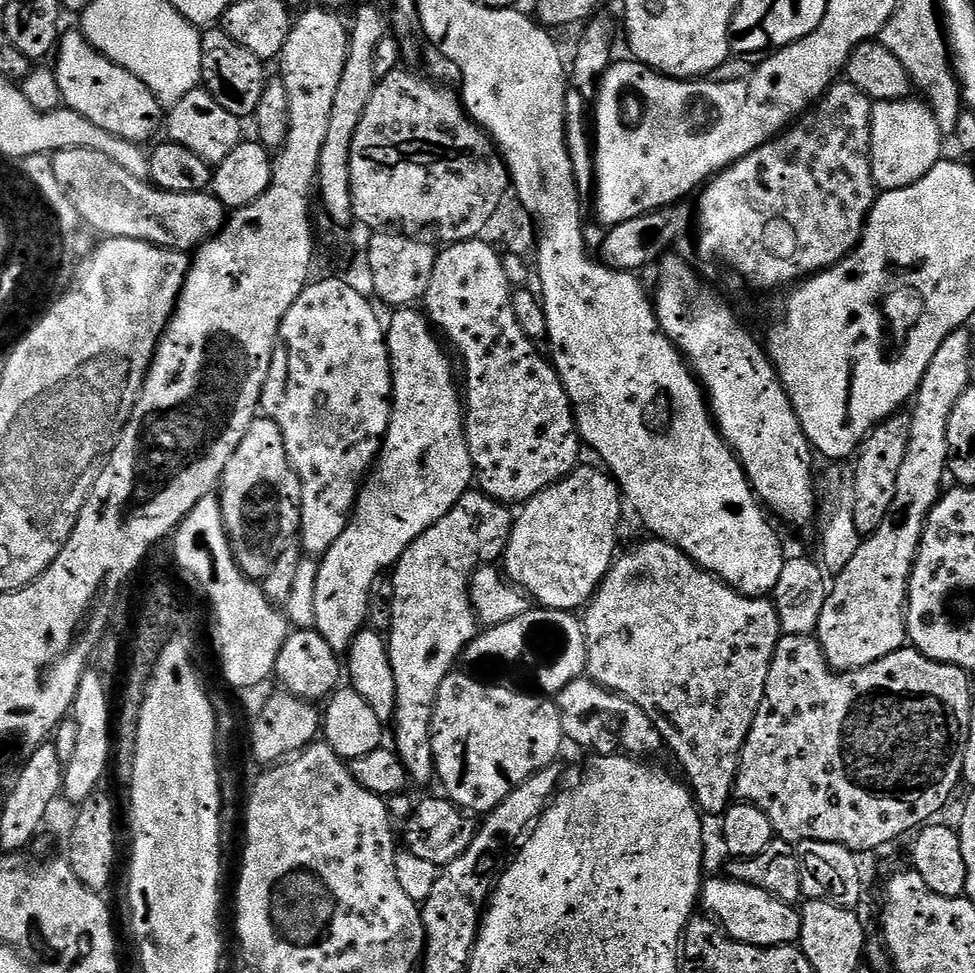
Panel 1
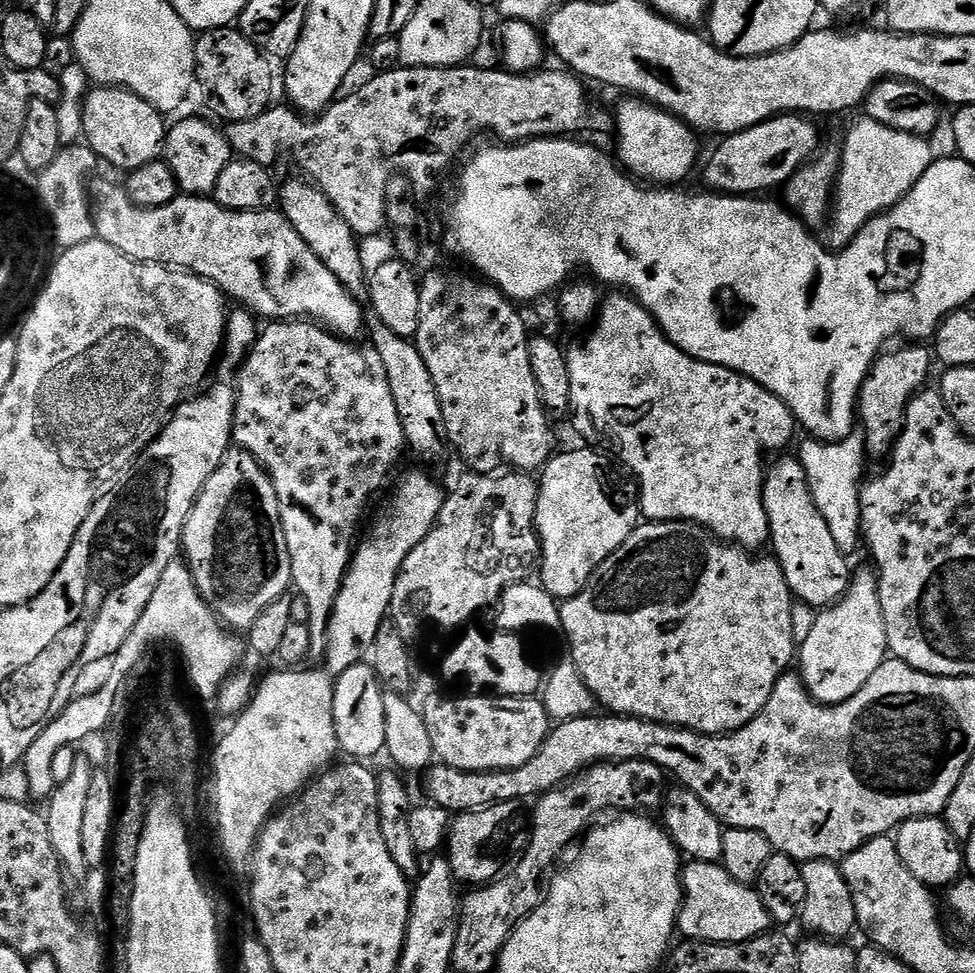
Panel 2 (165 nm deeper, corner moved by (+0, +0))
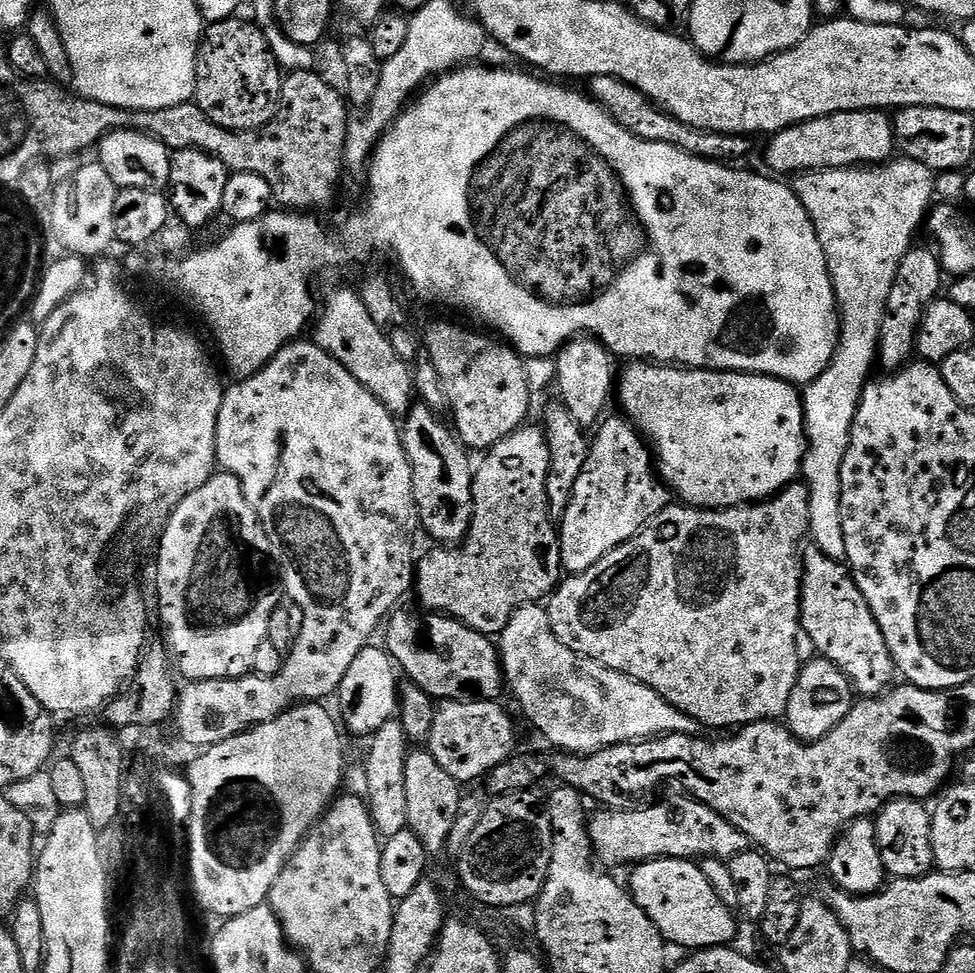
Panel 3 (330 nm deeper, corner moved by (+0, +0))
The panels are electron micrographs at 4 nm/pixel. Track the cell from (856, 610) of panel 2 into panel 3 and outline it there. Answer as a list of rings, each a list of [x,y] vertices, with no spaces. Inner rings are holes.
[[[817,658],[807,661],[801,667],[783,719],[786,721],[788,729],[799,740],[817,740],[830,734],[830,730],[834,730],[834,726],[838,726],[838,722],[842,722],[842,718],[846,718],[853,703],[854,689],[846,678],[846,674],[842,674],[842,670],[838,670],[838,666],[834,666],[834,662]]]

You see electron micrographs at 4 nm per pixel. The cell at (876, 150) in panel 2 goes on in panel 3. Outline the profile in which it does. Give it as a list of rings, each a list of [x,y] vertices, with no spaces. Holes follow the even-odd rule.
[[[893,158],[875,166],[854,168],[825,168],[823,172],[802,172],[791,181],[796,196],[806,208],[808,221],[822,242],[822,254],[826,258],[832,289],[836,295],[836,310],[840,314],[840,344],[836,348],[830,366],[803,389],[804,435],[806,447],[802,465],[802,483],[808,489],[808,532],[811,543],[826,558],[846,561],[846,540],[842,538],[842,458],[846,458],[846,446],[854,422],[854,414],[860,405],[860,396],[873,375],[872,364],[877,363],[878,334],[882,326],[882,314],[886,310],[886,298],[890,298],[890,286],[894,286],[894,274],[902,258],[914,246],[916,227],[921,227],[933,207],[936,177],[922,162],[907,158]]]

